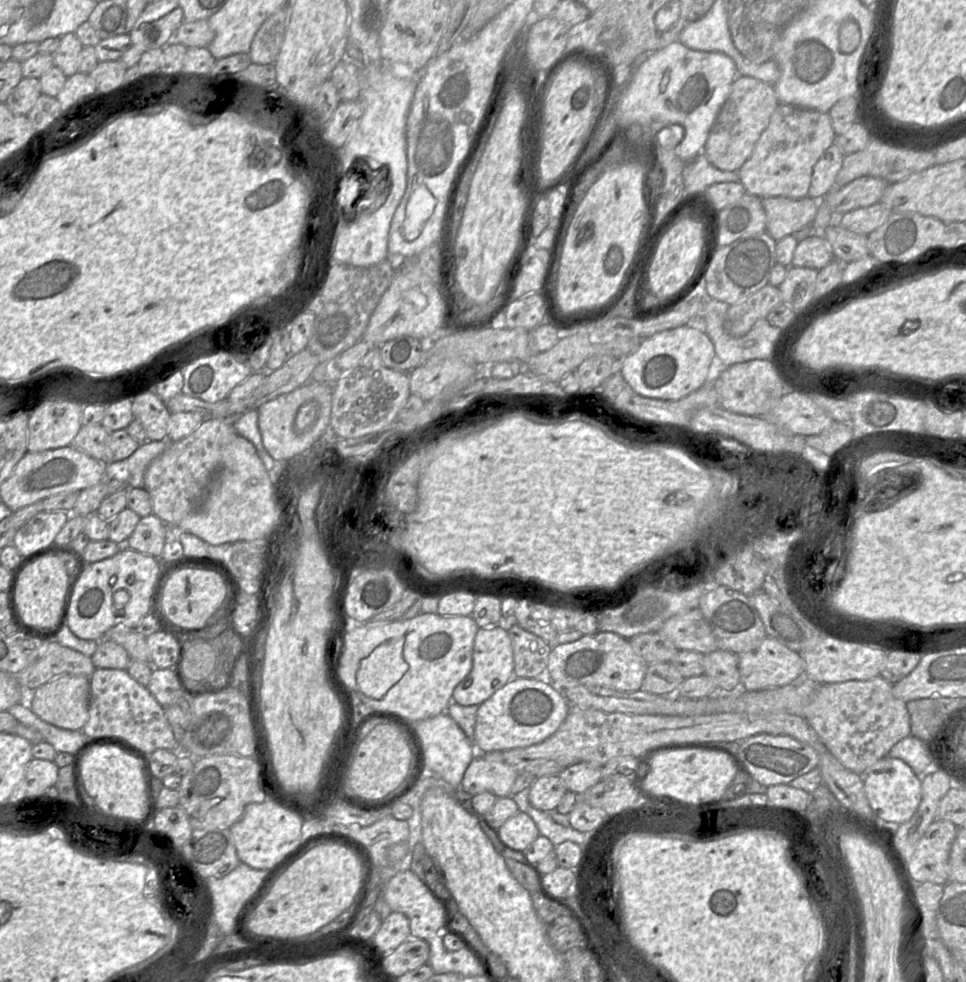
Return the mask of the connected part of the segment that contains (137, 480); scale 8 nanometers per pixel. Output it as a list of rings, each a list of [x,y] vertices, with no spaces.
[[[168,439],[140,444],[128,458],[107,464],[106,479],[116,479],[128,487],[143,487],[147,468],[168,447]]]

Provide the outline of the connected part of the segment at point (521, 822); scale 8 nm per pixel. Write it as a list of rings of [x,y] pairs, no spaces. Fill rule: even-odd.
[[[519,811],[499,828],[500,842],[509,849],[522,851],[526,849],[540,832],[534,820]]]

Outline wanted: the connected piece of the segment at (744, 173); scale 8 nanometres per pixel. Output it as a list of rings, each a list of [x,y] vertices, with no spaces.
[[[779,103],[768,126],[760,135],[749,159],[738,170],[740,183],[748,194],[762,198],[808,196],[815,164],[835,140],[836,134],[827,112]]]

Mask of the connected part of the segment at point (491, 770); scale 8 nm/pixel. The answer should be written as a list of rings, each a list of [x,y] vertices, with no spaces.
[[[477,753],[464,773],[461,789],[471,795],[491,792],[497,797],[511,796],[511,787],[518,773],[513,766],[505,762],[488,761],[483,757],[483,753]]]

